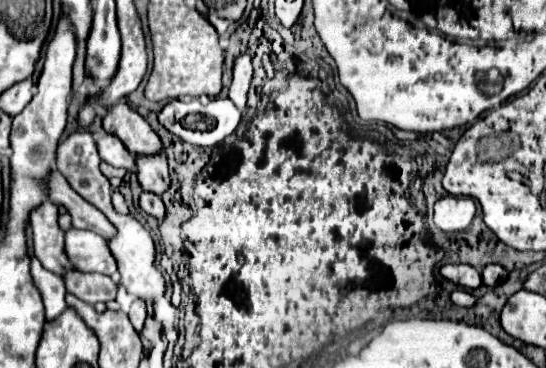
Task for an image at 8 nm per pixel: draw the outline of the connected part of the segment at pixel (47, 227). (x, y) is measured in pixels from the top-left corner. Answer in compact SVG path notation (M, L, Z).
M42 202L38 206L38 214L30 216L32 232L34 232L34 254L42 262L42 266L54 274L64 274L72 270L70 260L66 260L66 252L62 248L64 232L58 226L58 210L52 202Z

